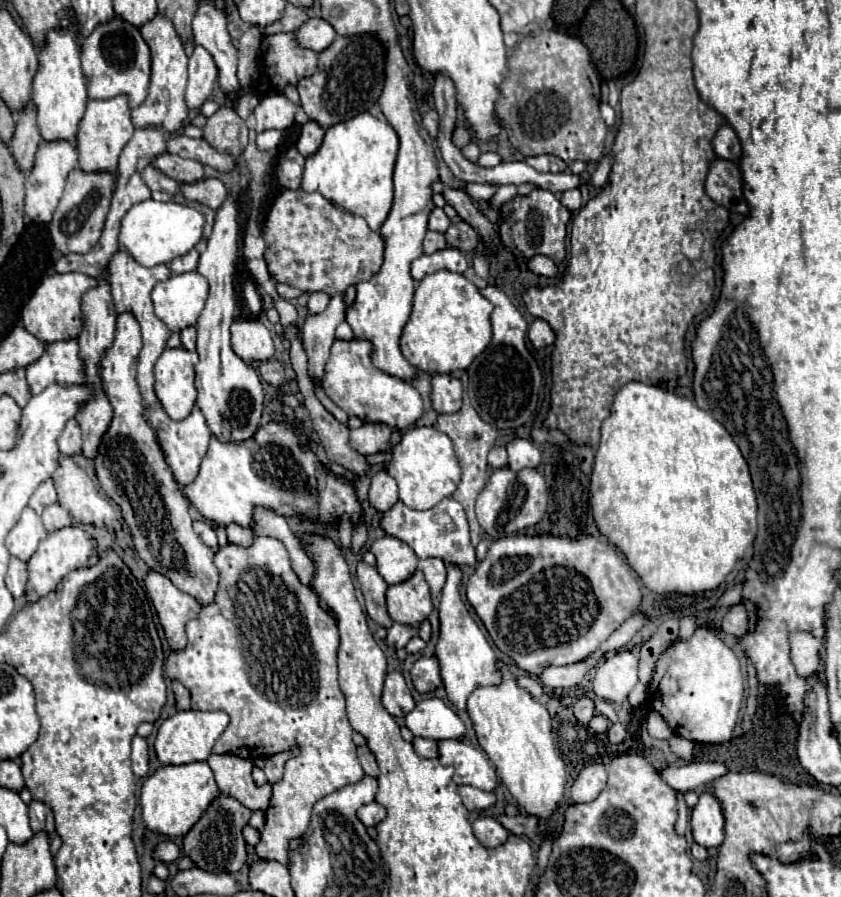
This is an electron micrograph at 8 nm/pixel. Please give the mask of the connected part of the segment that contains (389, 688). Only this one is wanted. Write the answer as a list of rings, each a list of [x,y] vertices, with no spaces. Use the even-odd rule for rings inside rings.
[[[390,672],[384,680],[384,692],[382,692],[382,706],[394,716],[402,718],[406,716],[416,704],[414,698],[406,686],[406,680],[400,672]]]

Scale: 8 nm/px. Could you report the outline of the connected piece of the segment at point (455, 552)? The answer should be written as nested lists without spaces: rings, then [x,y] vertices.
[[[444,498],[430,510],[412,510],[404,502],[394,504],[382,516],[382,528],[386,534],[408,542],[418,558],[442,558],[444,562],[452,562],[456,566],[474,566],[476,554],[468,536],[468,520],[466,512],[454,498]]]

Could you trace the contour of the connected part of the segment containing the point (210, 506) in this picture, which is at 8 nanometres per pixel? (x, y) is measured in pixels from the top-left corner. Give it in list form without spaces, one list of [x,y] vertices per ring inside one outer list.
[[[288,422],[266,424],[248,442],[220,442],[212,438],[200,472],[194,482],[184,486],[184,494],[206,520],[224,526],[230,522],[250,526],[256,506],[288,516],[312,514],[312,518],[324,522],[338,522],[344,516],[352,522],[364,520],[356,488],[326,474],[318,456],[308,446],[304,448],[304,444],[306,440]]]

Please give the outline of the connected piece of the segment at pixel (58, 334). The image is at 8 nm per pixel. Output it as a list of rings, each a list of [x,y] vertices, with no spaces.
[[[80,272],[52,274],[52,276],[42,278],[38,288],[34,290],[28,304],[22,310],[24,328],[44,344],[50,344],[50,342],[56,342],[56,340],[78,338],[80,330],[82,330],[80,302],[82,302],[82,296],[92,286],[98,286],[98,278],[92,278],[88,274],[80,274]]]

